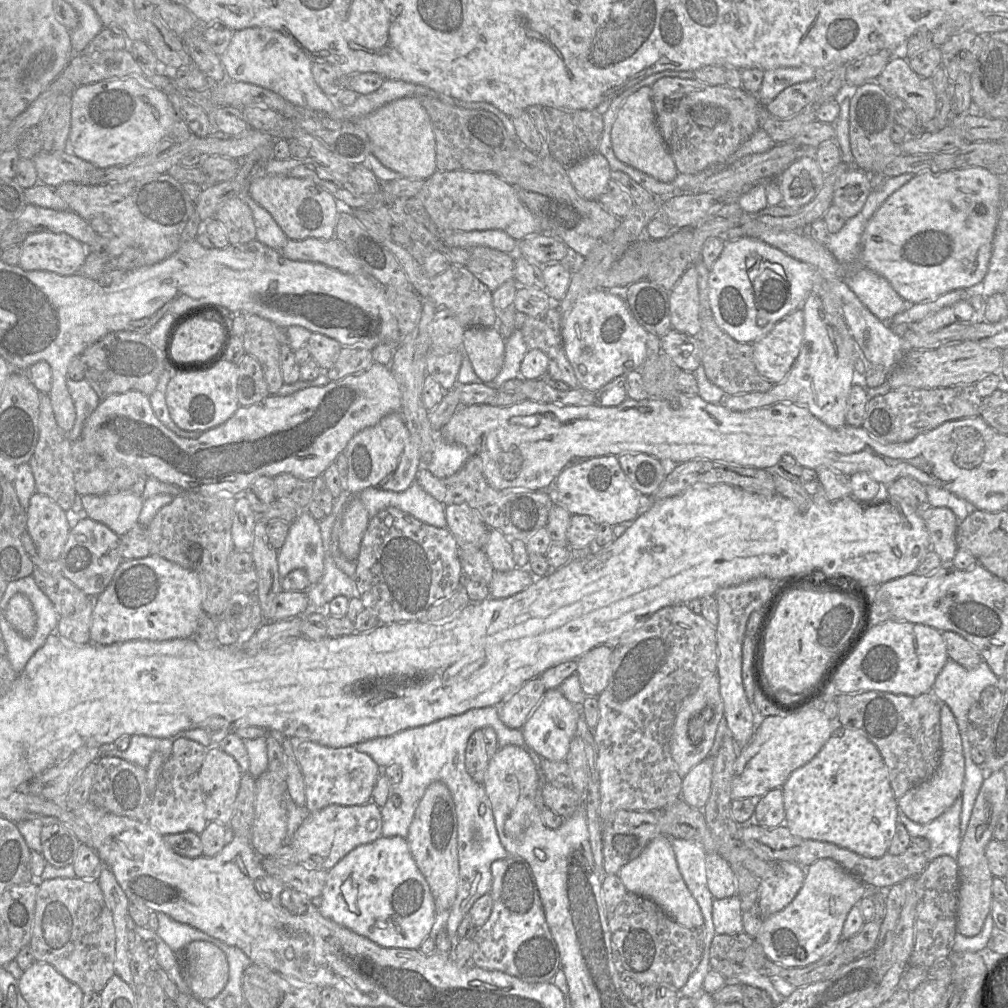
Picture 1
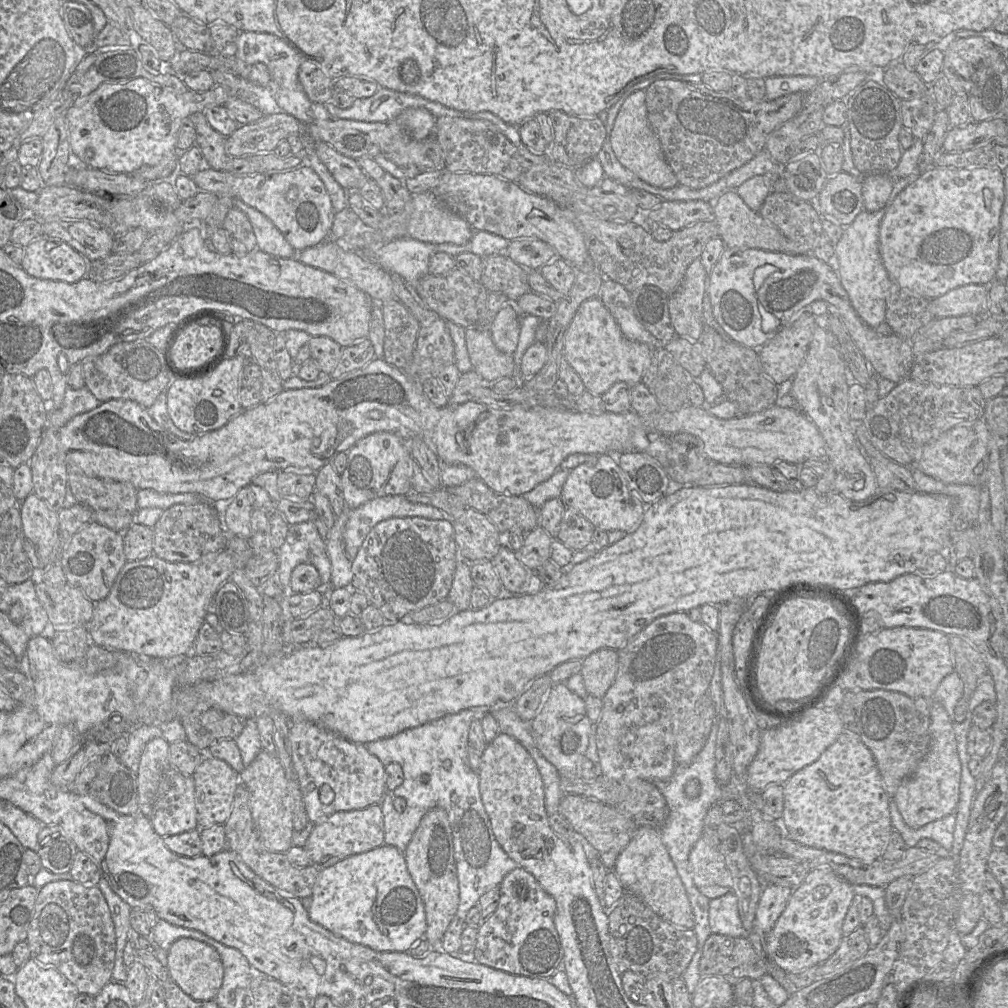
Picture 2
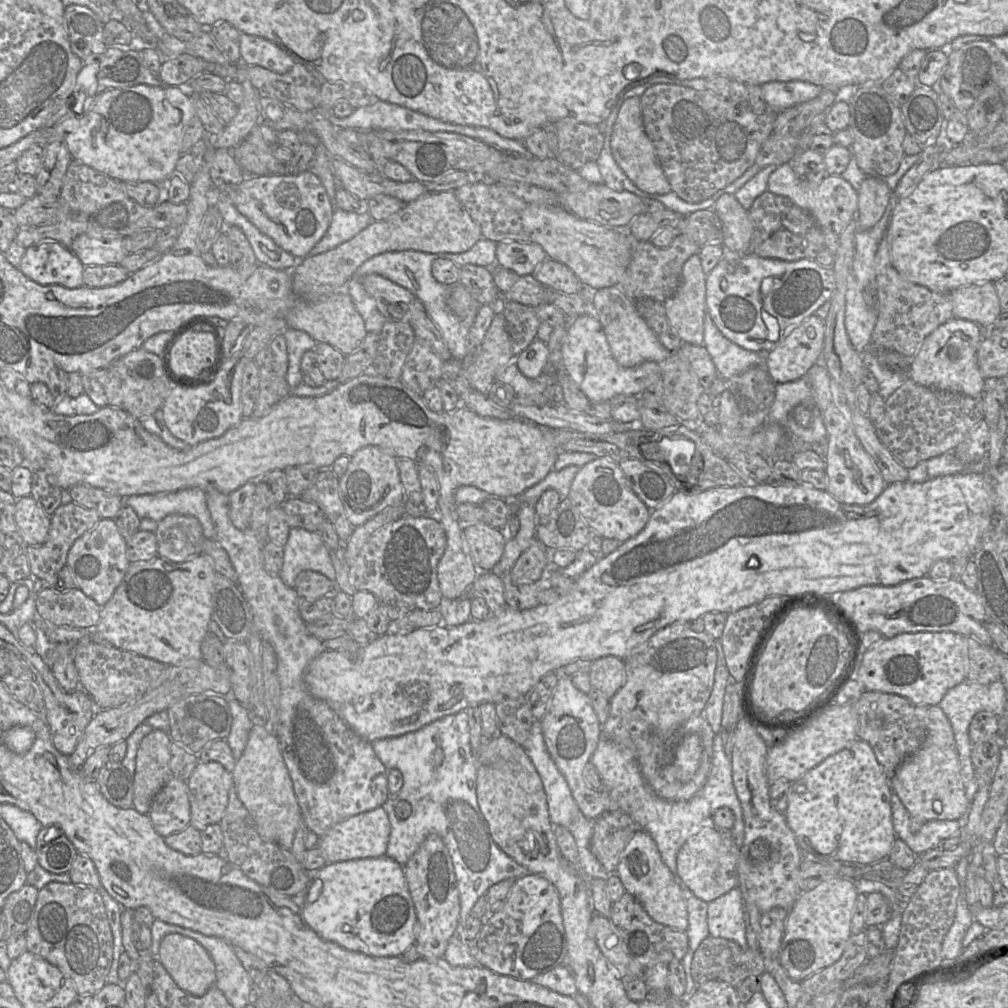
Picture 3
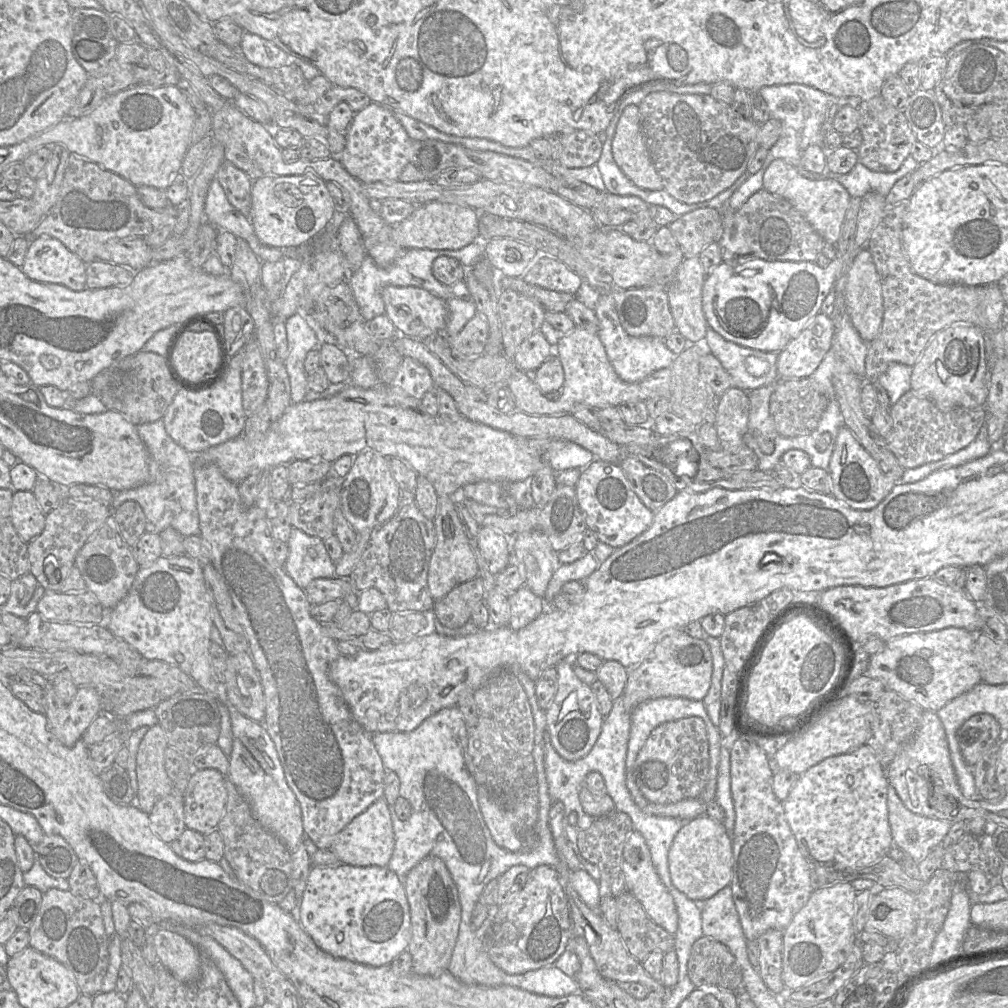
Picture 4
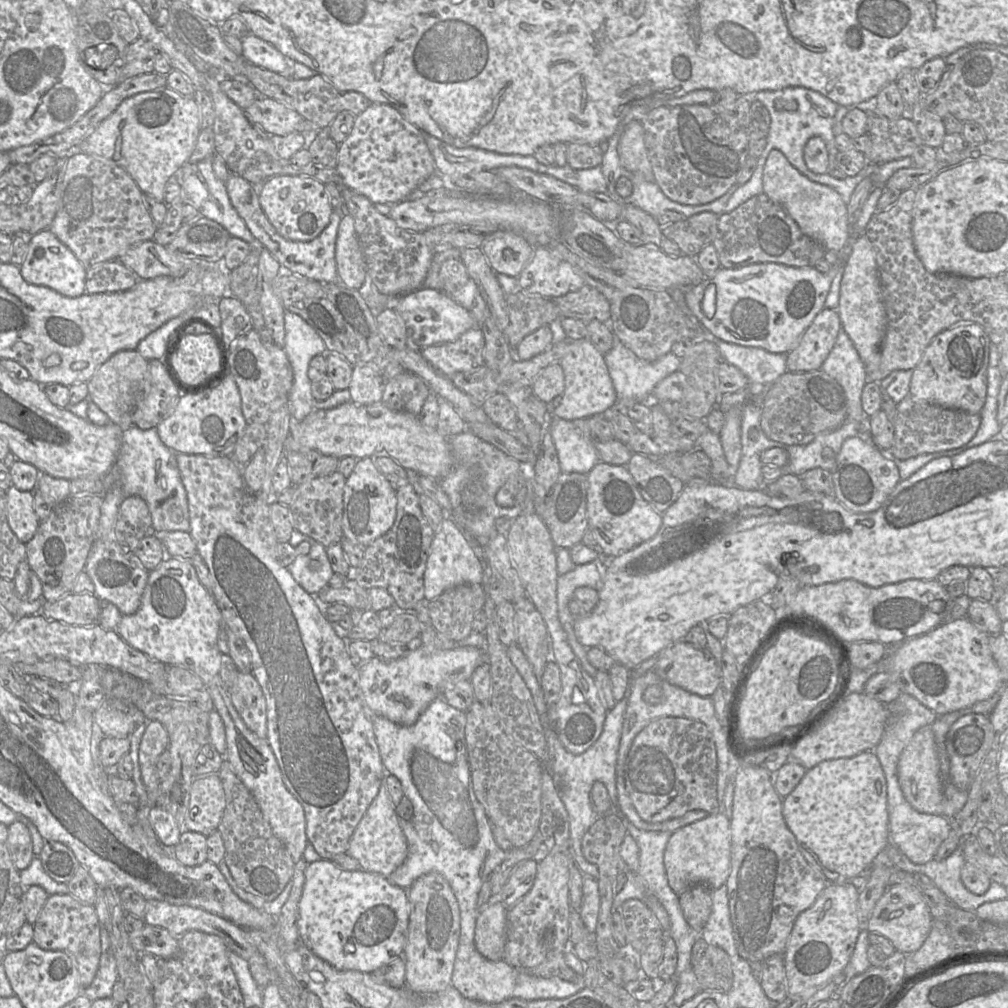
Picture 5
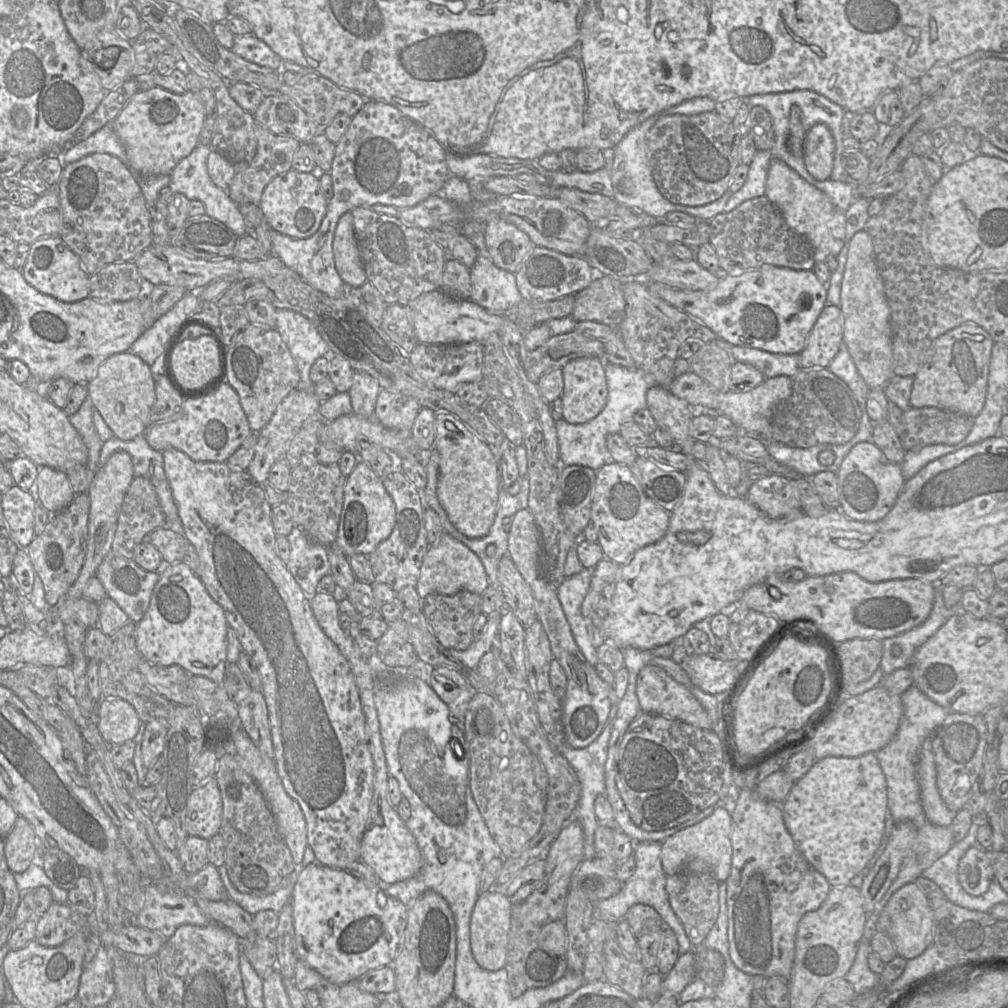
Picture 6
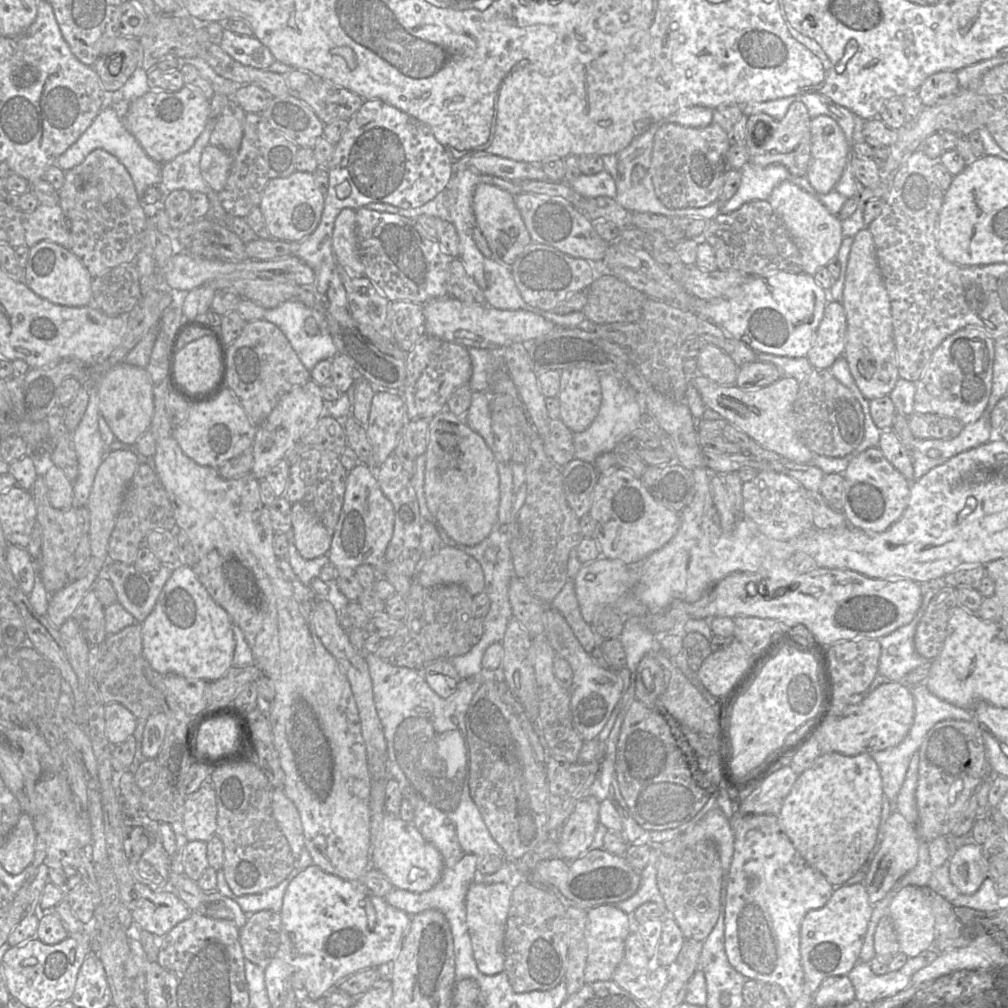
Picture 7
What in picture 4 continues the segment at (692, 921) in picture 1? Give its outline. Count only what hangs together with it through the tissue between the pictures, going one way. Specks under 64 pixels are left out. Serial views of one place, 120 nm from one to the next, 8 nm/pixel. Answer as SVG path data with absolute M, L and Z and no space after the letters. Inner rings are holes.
M632 831L624 845L621 871L625 877L626 890L636 897L648 916L667 932L675 934L678 928L676 905L656 872L646 841L638 831Z

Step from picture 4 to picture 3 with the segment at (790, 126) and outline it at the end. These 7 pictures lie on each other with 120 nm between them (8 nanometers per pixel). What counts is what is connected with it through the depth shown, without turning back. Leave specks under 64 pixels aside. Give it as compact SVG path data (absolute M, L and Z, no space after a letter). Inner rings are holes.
M803 80L769 81L761 84L768 110L773 113L817 97L822 87Z

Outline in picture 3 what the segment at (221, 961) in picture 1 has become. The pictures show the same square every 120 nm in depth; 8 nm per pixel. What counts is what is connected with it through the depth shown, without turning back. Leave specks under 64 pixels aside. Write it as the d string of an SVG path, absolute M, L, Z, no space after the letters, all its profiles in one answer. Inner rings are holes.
M176 933L166 935L161 940L157 959L178 987L193 996L203 996L215 985L213 960L189 937Z

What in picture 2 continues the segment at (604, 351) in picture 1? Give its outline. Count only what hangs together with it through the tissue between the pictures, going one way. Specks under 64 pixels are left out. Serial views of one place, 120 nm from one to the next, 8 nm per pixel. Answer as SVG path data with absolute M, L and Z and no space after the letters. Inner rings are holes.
M598 298L584 301L577 310L564 336L563 356L581 378L585 389L594 395L602 396L617 382L633 386L642 380L652 358L652 349L645 343L627 339L616 320Z

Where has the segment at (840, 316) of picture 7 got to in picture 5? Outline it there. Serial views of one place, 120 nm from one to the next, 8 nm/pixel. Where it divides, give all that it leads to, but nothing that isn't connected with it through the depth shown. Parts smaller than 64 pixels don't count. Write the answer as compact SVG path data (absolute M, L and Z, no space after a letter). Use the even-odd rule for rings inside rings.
M824 307L787 353L787 371L819 370L831 352L841 328L838 311Z

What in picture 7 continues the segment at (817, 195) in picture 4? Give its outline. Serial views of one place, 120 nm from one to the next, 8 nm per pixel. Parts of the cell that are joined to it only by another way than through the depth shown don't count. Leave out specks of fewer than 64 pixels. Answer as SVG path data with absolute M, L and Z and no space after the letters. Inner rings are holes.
M784 181L772 190L768 202L800 251L802 273L815 275L820 268L827 267L832 259L837 258L844 238L842 220L831 214L819 200L793 183Z

